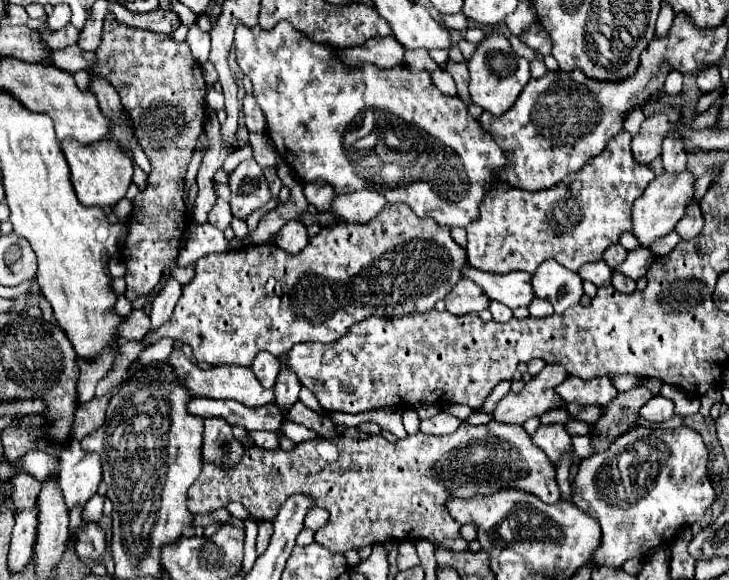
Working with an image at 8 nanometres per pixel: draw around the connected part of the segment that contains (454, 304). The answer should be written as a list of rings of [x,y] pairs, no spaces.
[[[461,278],[459,284],[455,284],[455,288],[445,298],[447,310],[455,316],[487,310],[489,302],[491,300],[487,300],[487,296],[483,296],[483,290],[473,280],[467,280],[467,278]]]

